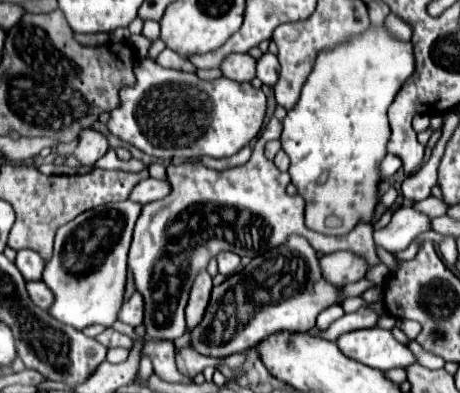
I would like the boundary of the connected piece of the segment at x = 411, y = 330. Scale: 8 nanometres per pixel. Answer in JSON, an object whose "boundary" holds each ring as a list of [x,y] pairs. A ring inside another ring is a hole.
{"boundary":[[[398,319],[396,325],[398,325],[398,327],[404,331],[404,335],[410,337],[410,339],[416,339],[416,337],[420,335],[420,331],[422,331],[422,327],[420,327],[416,321],[408,321],[408,319]]]}

